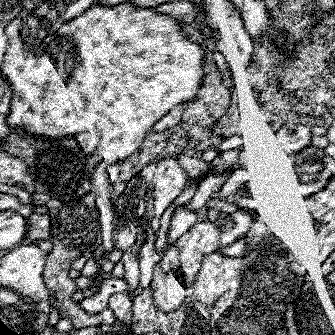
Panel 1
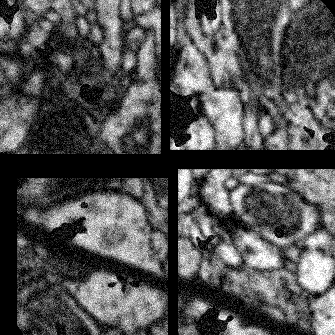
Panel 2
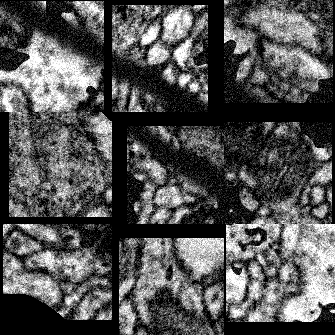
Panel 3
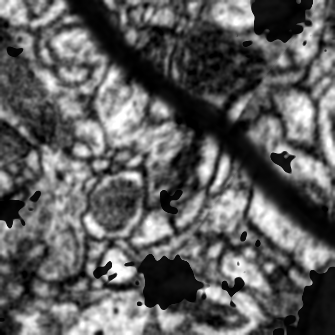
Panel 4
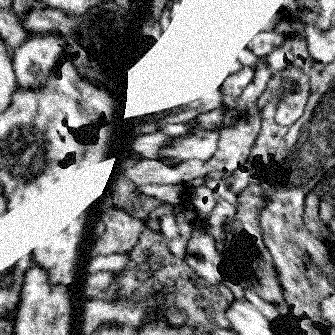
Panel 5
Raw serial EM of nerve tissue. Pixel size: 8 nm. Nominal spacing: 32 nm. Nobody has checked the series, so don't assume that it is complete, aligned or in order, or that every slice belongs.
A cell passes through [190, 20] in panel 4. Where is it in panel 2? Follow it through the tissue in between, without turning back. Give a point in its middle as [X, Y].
[36, 83]

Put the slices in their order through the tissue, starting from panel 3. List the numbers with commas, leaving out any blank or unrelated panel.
3, 1, 5, 2, 4

